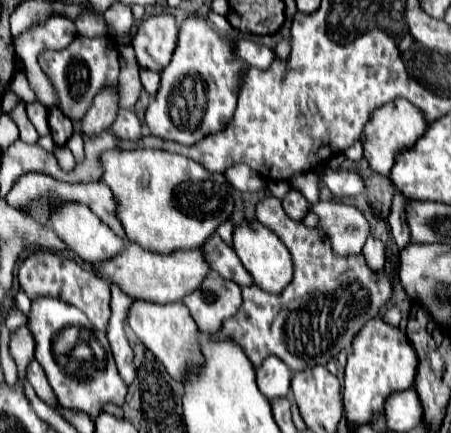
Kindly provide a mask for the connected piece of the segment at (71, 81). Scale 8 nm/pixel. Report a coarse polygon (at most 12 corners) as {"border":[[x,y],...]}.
{"border":[[75,37],[43,51],[39,65],[61,111],[79,121],[117,83],[113,37]]}

